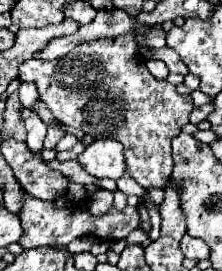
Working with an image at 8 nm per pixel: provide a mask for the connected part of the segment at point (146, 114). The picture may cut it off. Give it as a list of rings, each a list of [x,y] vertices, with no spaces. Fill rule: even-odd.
[[[127,33],[123,37],[99,39],[91,43],[75,45],[67,55],[57,61],[41,61],[29,59],[19,67],[21,81],[37,83],[41,101],[49,107],[55,119],[63,121],[67,127],[73,127],[81,133],[89,133],[93,139],[115,139],[125,147],[127,173],[145,189],[163,189],[169,183],[173,157],[171,157],[171,139],[189,123],[189,115],[193,111],[191,95],[179,95],[175,85],[167,79],[155,79],[147,67],[143,57],[139,55],[139,47],[135,43],[135,33]]]

